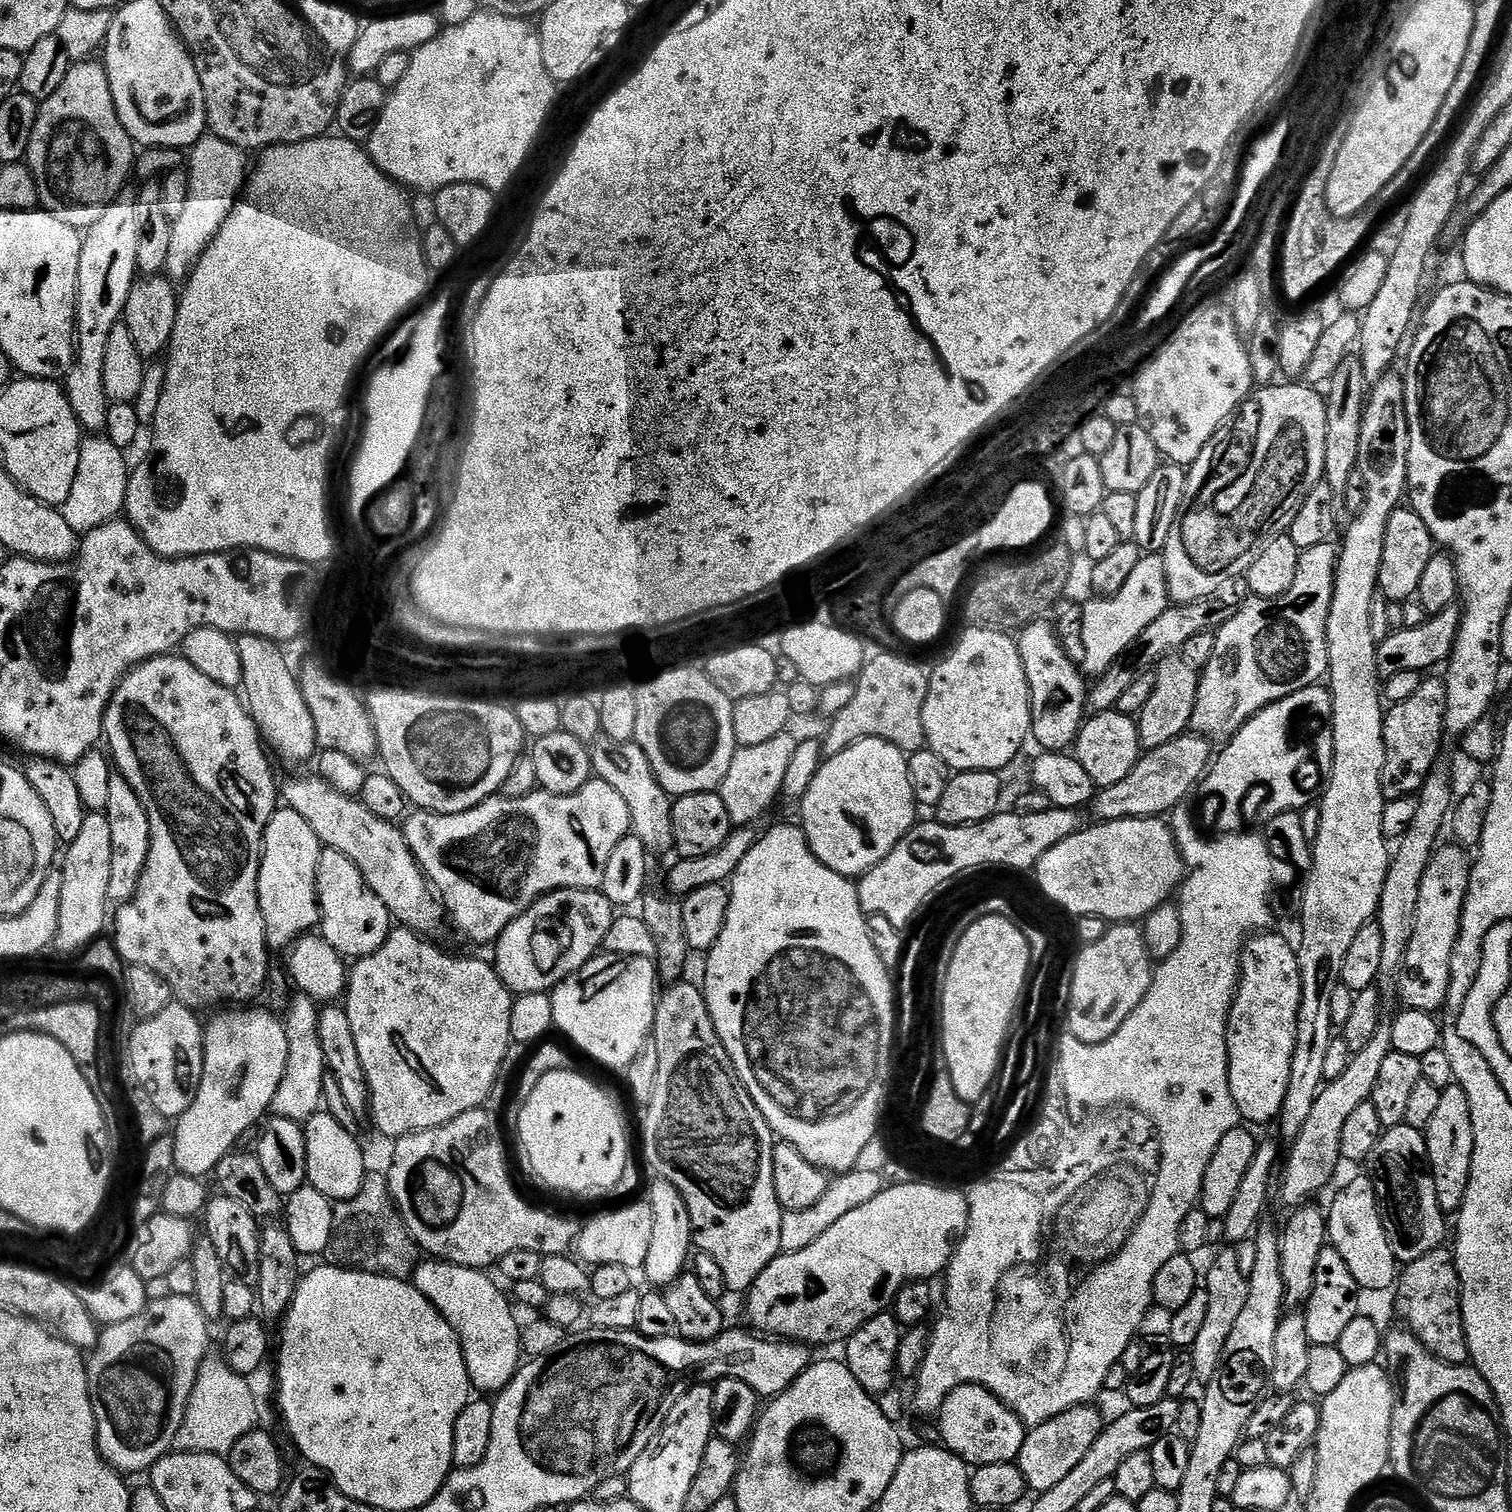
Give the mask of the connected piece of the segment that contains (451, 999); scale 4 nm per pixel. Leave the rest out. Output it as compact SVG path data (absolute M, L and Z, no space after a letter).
M403 926L393 927L388 933L386 942L374 950L374 954L361 956L351 965L348 973L348 986L346 989L346 1007L350 1026L354 1029L354 1043L358 1046L358 1055L362 1058L362 1070L366 1070L368 1089L372 1095L370 1105L370 1120L376 1123L376 1128L384 1136L399 1138L408 1136L412 1132L421 1132L442 1126L458 1114L466 1114L470 1110L481 1107L484 1099L492 1092L496 1079L500 1076L500 1067L508 1056L508 1048L513 1047L512 1035L510 1034L510 1010L514 999L513 993L509 992L502 978L496 972L491 963L484 960L471 960L468 956L451 956L443 952L436 944L431 944L431 939L425 938L421 933L412 932Z

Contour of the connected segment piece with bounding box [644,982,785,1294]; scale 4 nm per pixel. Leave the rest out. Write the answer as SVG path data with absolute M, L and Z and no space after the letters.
M672 982L663 989L662 995L656 1002L656 1026L654 1029L654 1039L658 1046L658 1074L654 1081L653 1096L646 1104L648 1113L644 1116L644 1156L648 1159L650 1167L656 1171L655 1175L666 1182L674 1182L690 1210L692 1219L692 1242L699 1251L710 1254L714 1262L718 1262L718 1267L722 1269L722 1278L724 1279L725 1289L729 1293L740 1292L747 1293L752 1284L770 1266L770 1262L775 1256L781 1255L782 1249L782 1220L785 1214L778 1202L778 1194L774 1190L774 1158L772 1149L774 1147L774 1133L772 1127L766 1122L762 1110L750 1098L750 1094L744 1088L744 1083L738 1078L734 1070L732 1060L726 1054L718 1034L714 1030L714 1022L710 1018L708 1003L704 997L703 991L692 984L685 982Z

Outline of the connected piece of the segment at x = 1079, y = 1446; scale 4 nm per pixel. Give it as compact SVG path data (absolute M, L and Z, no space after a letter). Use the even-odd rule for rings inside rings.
M1077 1406L1031 1429L1022 1442L1018 1461L1029 1489L1039 1494L1058 1486L1058 1482L1062 1482L1062 1478L1066 1478L1066 1474L1086 1458L1086 1454L1090 1454L1090 1446L1094 1446L1105 1423L1105 1417L1100 1417L1096 1406Z

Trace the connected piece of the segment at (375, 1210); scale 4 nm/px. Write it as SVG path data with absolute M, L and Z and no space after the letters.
M369 1171L367 1175L365 1175L364 1181L362 1182L362 1190L358 1194L354 1194L354 1198L339 1201L339 1203L333 1207L332 1213L334 1214L334 1230L330 1234L330 1246L328 1247L326 1253L327 1263L331 1265L331 1267L349 1268L352 1272L369 1272L375 1276L389 1276L395 1280L411 1281L412 1274L415 1272L417 1264L421 1263L422 1252L416 1241L413 1240L410 1233L408 1233L408 1227L405 1226L403 1218L400 1217L400 1209L396 1207L396 1199L392 1197L392 1191L388 1185L387 1175L385 1175L383 1171Z

